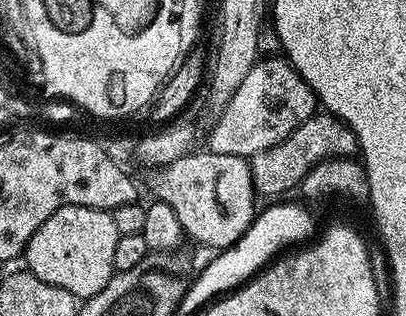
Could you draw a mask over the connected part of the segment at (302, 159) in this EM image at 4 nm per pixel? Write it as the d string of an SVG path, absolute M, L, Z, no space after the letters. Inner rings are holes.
M323 110L317 111L298 130L294 130L278 146L270 146L270 150L262 150L250 158L252 165L252 181L257 193L261 197L270 198L287 197L288 191L299 189L300 183L318 166L323 160L332 160L335 156L355 157L358 152L356 135L350 126L346 126L337 116L332 116Z

